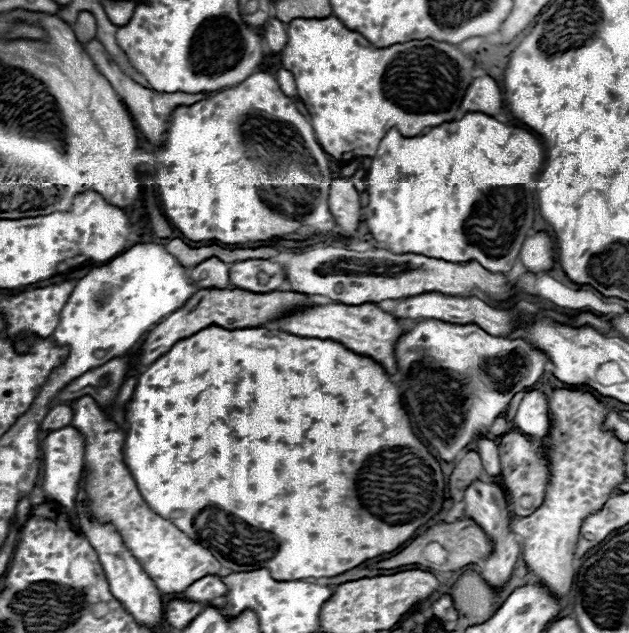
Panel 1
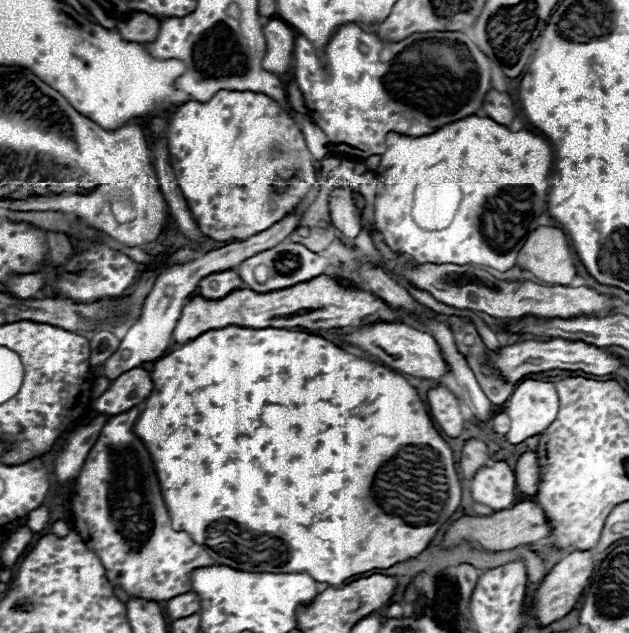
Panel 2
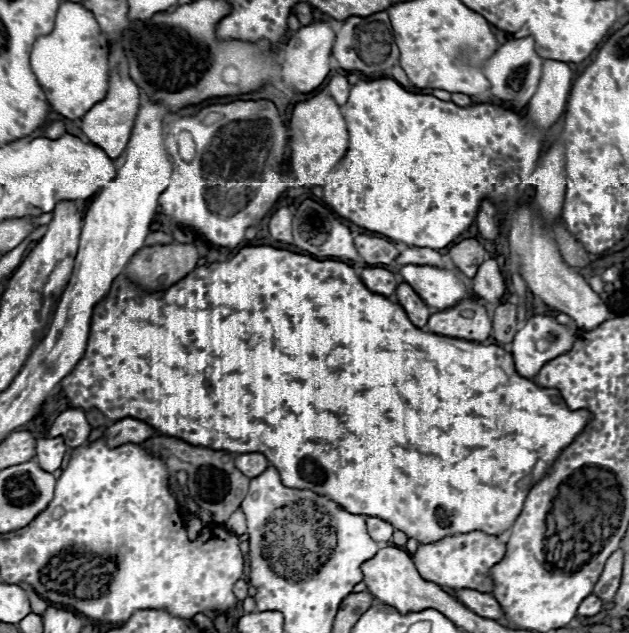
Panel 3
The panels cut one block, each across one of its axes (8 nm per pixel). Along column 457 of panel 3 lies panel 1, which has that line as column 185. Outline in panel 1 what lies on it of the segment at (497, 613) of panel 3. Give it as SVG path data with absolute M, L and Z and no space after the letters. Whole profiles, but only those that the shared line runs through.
M208 574L208 576L200 578L200 582L194 582L192 586L188 586L184 596L192 602L208 602L212 598L224 596L226 592L228 592L228 588L222 582L222 576L220 574Z

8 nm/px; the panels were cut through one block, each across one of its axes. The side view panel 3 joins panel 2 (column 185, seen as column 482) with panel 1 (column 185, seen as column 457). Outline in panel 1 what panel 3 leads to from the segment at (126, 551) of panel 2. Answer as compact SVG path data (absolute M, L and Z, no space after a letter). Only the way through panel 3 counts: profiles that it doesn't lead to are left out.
M82 396L82 398L78 398L78 400L72 400L70 402L70 406L72 406L72 410L74 410L74 416L72 416L72 422L70 422L70 426L74 426L82 436L84 436L84 464L86 464L86 470L88 470L88 478L86 478L86 492L88 492L88 496L90 496L90 506L92 506L92 512L96 514L96 518L100 518L102 522L112 522L118 530L120 530L120 534L122 534L122 538L124 538L124 542L126 542L126 546L128 546L128 550L132 550L132 554L138 558L138 562L142 564L142 568L146 570L146 574L154 580L154 584L156 584L156 588L162 592L162 594L178 594L178 592L184 592L190 584L194 584L196 580L200 580L202 576L206 576L206 574L218 574L218 572L222 572L222 566L220 566L220 562L210 554L210 550L206 550L204 546L200 546L200 544L196 544L194 540L190 540L184 532L180 532L172 522L168 522L166 518L162 518L162 516L158 516L146 502L144 502L144 498L140 496L140 492L138 492L138 486L136 486L136 480L134 480L134 476L132 476L132 472L130 472L130 468L126 466L126 462L124 462L124 430L120 430L102 410L100 410L100 406L96 406L96 402L94 402L94 398L88 398L88 396Z

